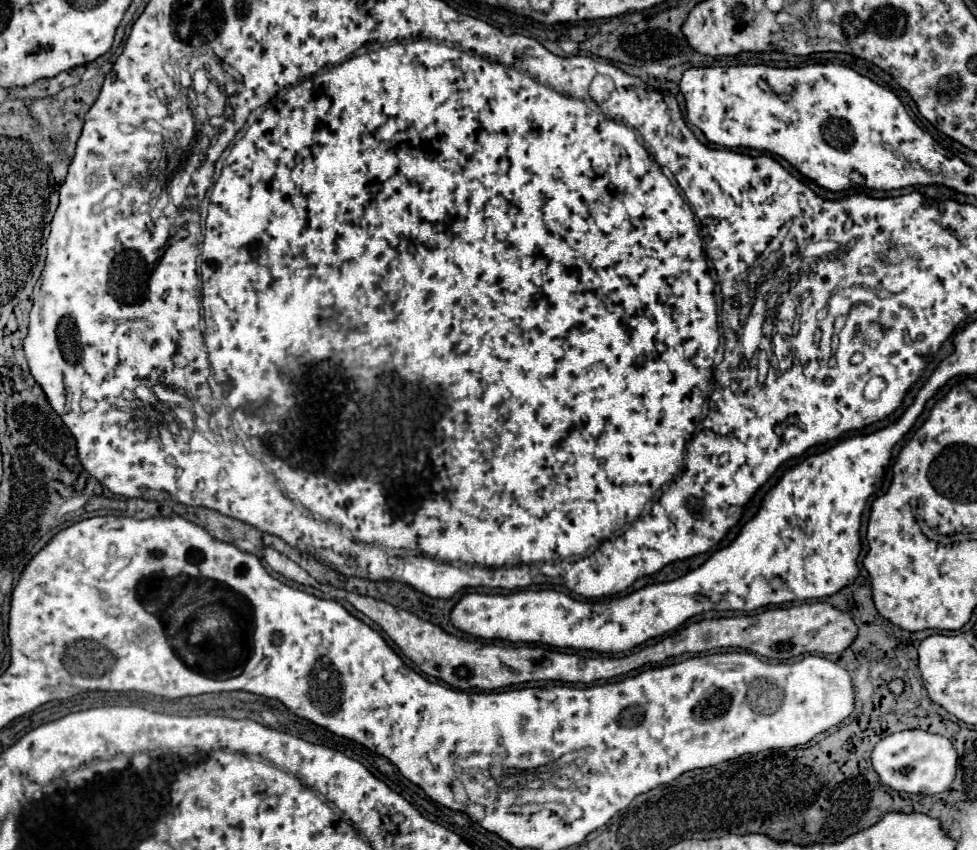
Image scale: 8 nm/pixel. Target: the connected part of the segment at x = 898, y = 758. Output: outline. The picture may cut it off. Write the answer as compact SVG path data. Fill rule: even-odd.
M900 731L900 733L892 733L888 737L884 737L872 751L872 767L874 771L880 775L880 781L896 791L902 793L924 793L924 795L934 795L934 793L942 793L950 787L950 783L954 781L956 769L958 769L958 753L952 745L950 739L946 739L944 735L936 735L936 733L928 733L928 731Z

